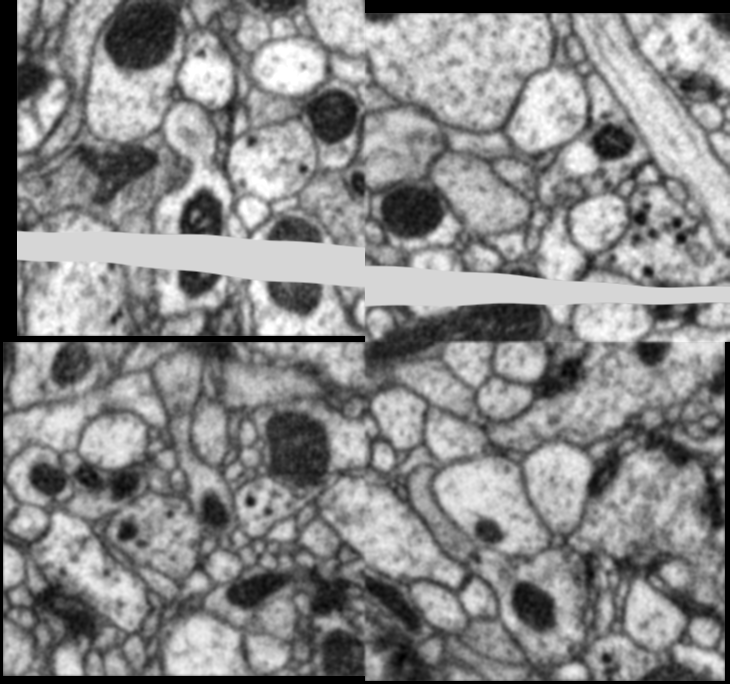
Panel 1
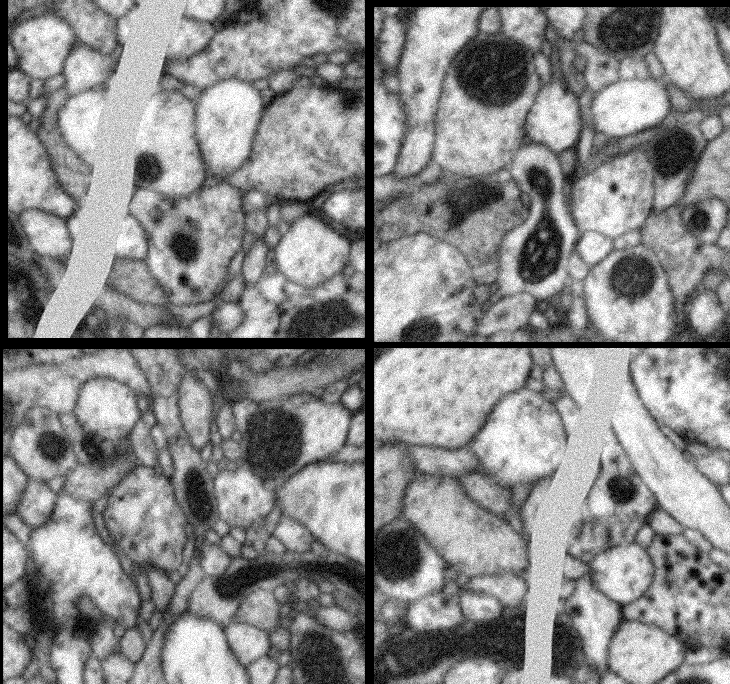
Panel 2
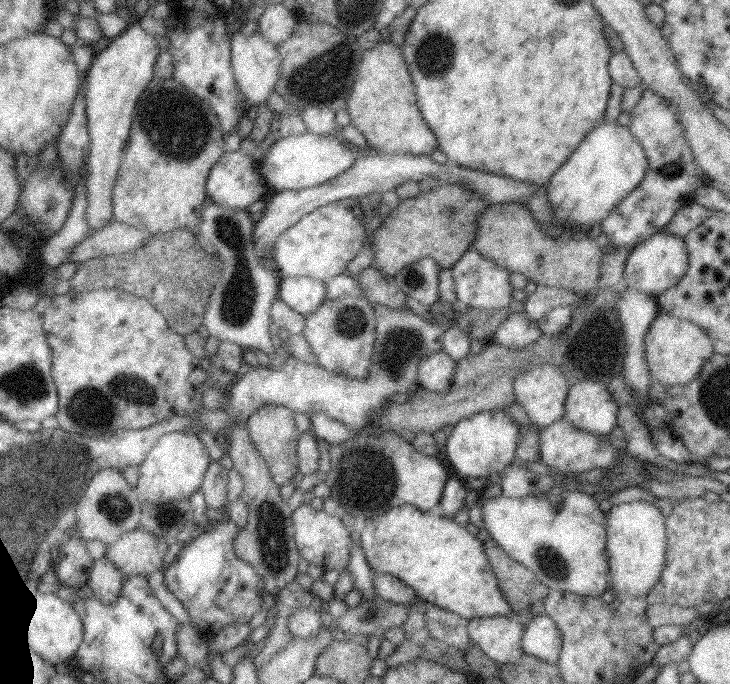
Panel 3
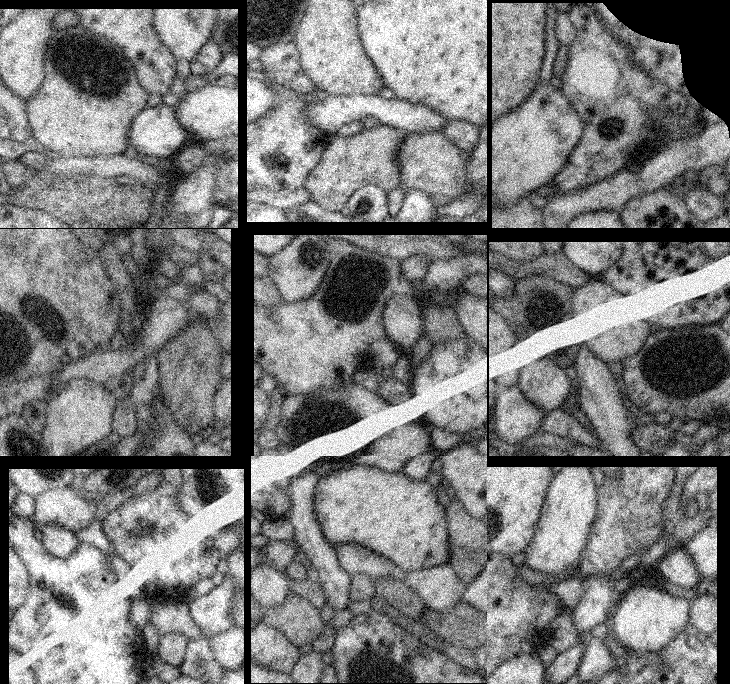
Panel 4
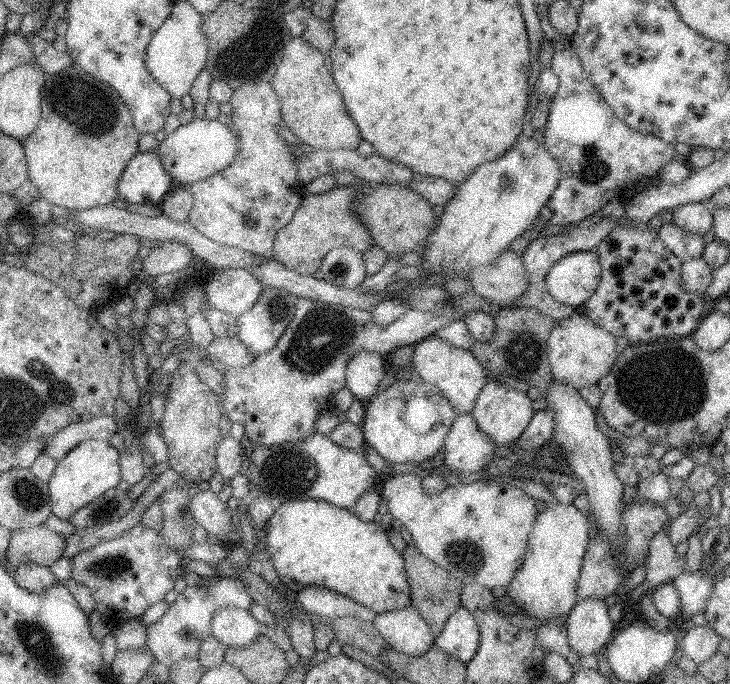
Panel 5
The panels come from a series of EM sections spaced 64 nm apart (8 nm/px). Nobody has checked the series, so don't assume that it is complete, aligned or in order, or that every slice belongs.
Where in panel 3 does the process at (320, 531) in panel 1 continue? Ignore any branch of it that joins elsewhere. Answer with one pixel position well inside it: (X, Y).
(394, 590)

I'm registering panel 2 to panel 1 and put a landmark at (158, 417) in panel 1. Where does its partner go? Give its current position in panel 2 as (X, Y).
(145, 391)

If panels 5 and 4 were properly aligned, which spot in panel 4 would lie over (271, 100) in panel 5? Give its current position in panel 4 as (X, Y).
(296, 55)

